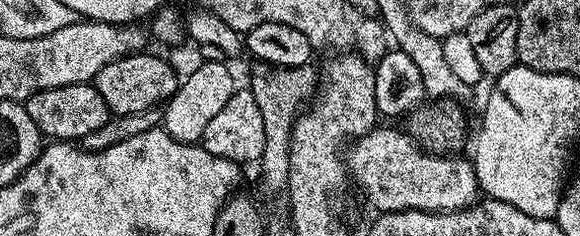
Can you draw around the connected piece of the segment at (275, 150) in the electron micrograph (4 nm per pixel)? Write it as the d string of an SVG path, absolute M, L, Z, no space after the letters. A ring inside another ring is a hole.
M254 62L251 65L248 90L252 98L256 98L256 106L260 106L260 115L264 117L264 150L260 161L262 184L270 192L281 193L288 182L290 135L294 123L309 105L318 87L320 76L313 63L295 68L277 68L261 62Z

